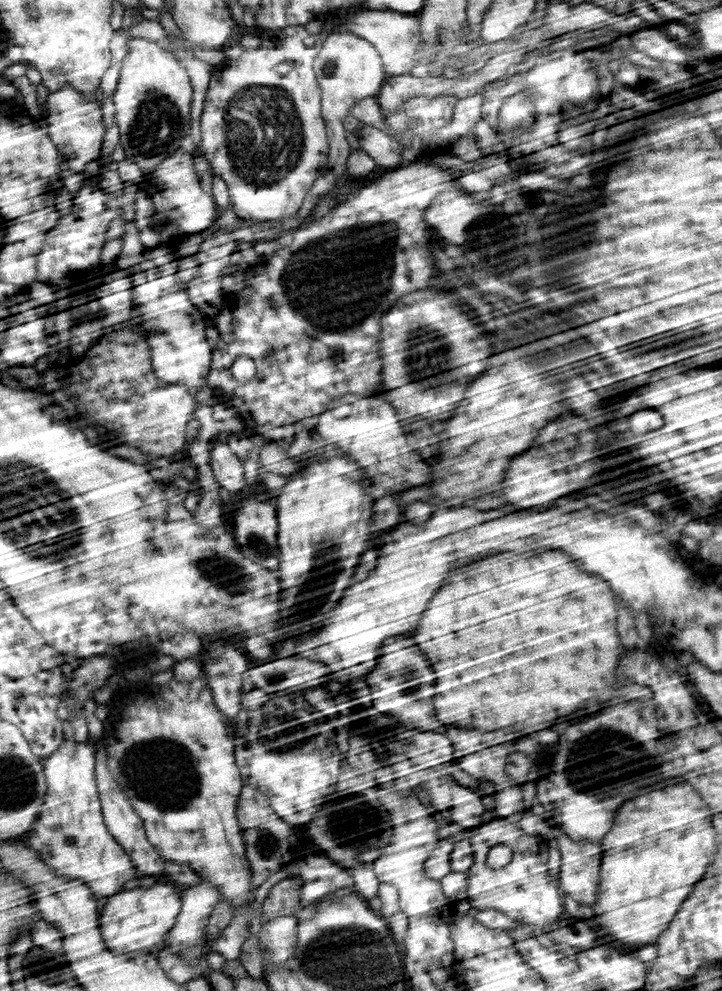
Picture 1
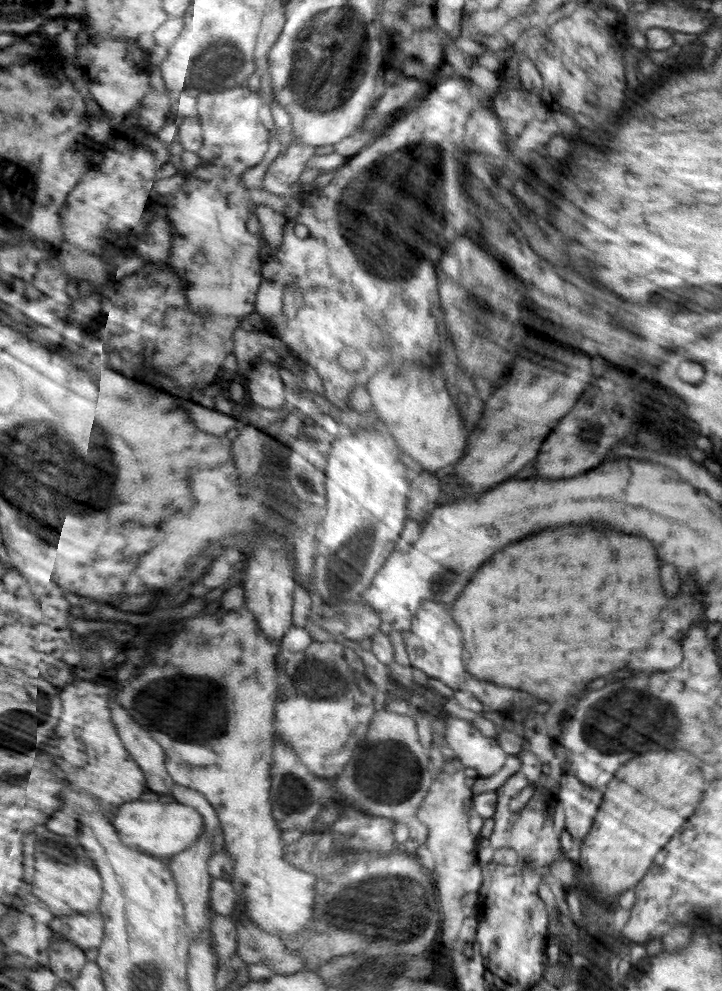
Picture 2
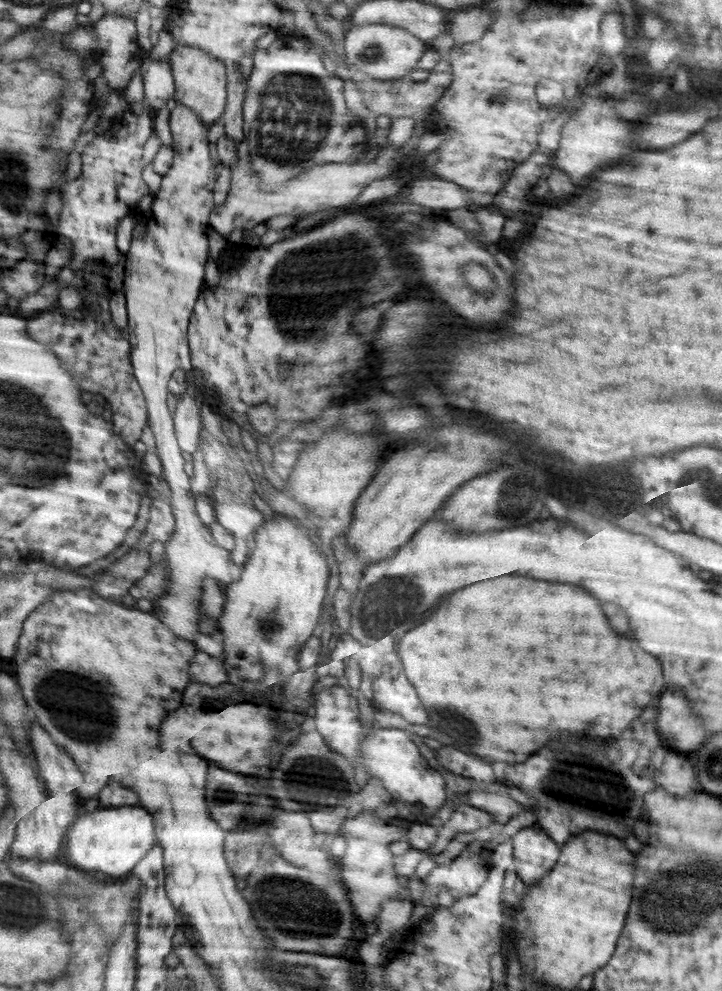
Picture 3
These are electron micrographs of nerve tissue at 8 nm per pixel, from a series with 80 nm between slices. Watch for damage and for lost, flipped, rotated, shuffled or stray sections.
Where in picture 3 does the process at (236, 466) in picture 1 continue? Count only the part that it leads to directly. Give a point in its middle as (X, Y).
(187, 419)

